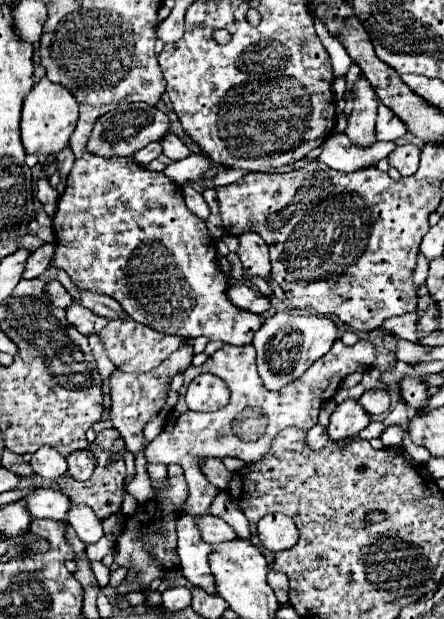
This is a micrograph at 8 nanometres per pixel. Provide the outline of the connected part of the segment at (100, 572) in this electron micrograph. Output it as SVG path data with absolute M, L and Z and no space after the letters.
M101 561L91 563L91 569L93 569L93 573L95 573L95 579L97 579L99 587L107 587L107 585L109 585L109 569L107 569Z

